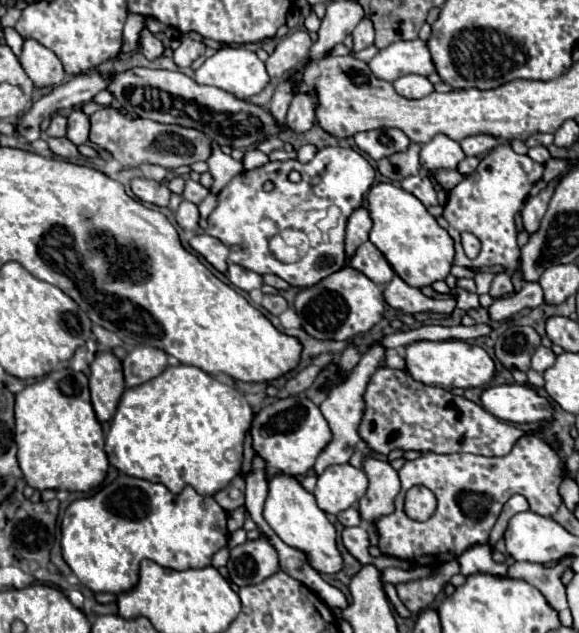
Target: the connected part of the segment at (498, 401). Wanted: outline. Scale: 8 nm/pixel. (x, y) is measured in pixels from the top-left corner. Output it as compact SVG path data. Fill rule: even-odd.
M519 384L489 386L481 392L481 406L495 418L523 424L541 422L553 414L549 402L537 394L535 388L525 388Z

